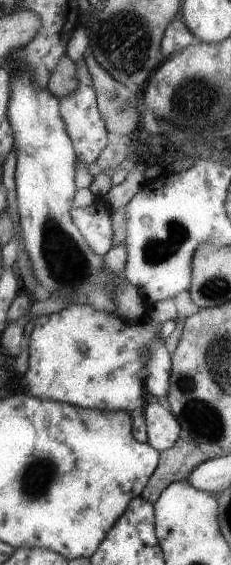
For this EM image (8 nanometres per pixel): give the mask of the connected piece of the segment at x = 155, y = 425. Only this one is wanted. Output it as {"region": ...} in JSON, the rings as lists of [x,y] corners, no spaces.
{"region":[[[151,404],[146,409],[146,426],[148,427],[148,444],[159,453],[172,448],[180,438],[180,423],[168,407]]]}

